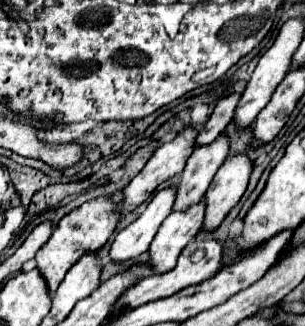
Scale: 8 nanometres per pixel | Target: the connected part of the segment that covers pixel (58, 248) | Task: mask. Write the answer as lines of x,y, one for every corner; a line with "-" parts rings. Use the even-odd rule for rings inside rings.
95,198
91,202
85,202
81,208
73,210
71,214
67,214
55,228
55,234
51,234
51,238
39,248
35,260
37,260
37,270
41,272
41,276
45,278
49,292
53,294
57,290
57,286
63,282
67,270
79,262
79,258
85,252
95,252
99,250
109,236
113,234
117,222
119,222
119,212
115,212
117,200
115,198

